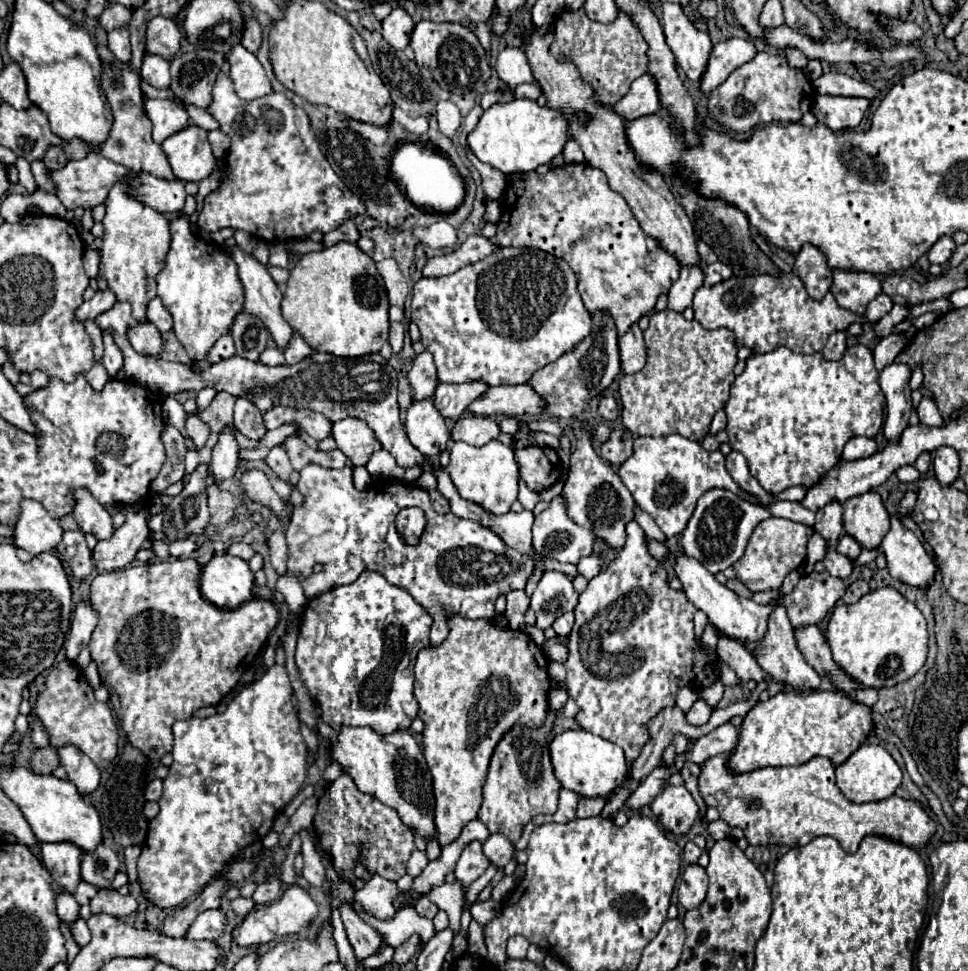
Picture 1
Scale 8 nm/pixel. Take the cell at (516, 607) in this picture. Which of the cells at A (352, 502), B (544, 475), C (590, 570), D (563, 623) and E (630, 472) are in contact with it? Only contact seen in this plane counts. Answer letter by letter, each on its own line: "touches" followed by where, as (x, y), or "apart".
A: touches (515, 589)
B: apart
C: apart
D: apart
E: apart

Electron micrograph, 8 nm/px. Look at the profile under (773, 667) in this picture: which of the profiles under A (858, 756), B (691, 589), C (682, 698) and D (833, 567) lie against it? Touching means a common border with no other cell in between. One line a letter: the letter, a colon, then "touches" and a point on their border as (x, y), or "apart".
A: apart
B: touches (766, 625)
C: apart
D: apart

